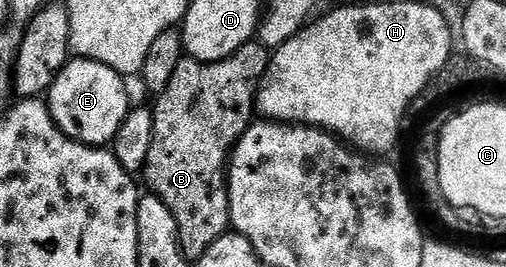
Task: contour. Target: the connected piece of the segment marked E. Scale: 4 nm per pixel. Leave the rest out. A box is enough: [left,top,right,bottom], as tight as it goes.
[46,63,130,147]

